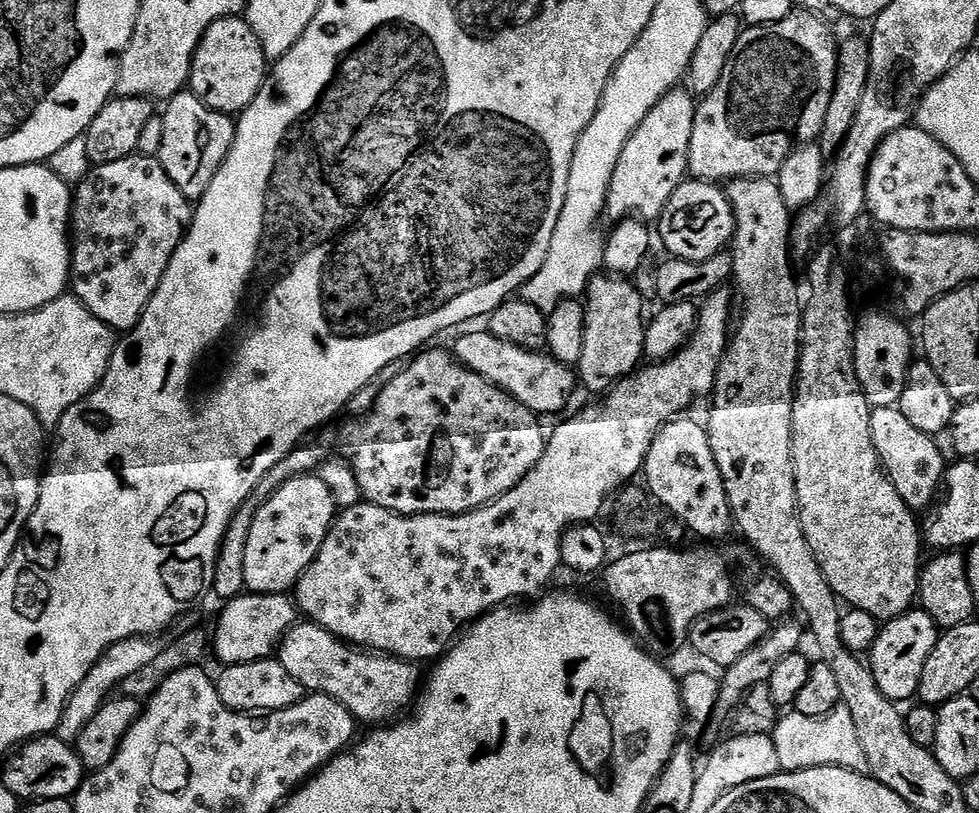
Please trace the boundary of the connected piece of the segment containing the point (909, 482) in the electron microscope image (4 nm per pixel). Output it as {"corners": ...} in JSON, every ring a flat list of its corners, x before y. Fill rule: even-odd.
{"corners":[[896,406,872,408,872,426,874,446,880,456,881,466,898,494,902,496,902,500,906,502,906,506,916,514,931,509,946,475,944,452,936,445,937,441,922,434,922,430,910,426,906,414,902,414]]}

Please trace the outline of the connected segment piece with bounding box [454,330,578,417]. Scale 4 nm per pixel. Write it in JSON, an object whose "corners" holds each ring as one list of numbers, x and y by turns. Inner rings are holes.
{"corners":[[487,330,468,332,456,340,454,355,461,364,508,393,522,406,541,417,560,412,568,404,572,391,578,388,578,376,569,365,555,360,547,351,531,352,514,346]]}

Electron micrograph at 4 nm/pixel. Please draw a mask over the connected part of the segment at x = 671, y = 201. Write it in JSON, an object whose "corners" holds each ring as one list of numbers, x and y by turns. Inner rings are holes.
{"corners":[[688,178,678,186,678,190,674,190,674,194,670,194,658,227,659,243,660,240,664,243,669,257,697,264,721,255,731,245,736,219,723,187,706,180]]}

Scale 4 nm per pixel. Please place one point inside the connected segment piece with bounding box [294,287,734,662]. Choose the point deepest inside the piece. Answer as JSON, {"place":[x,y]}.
{"place":[408,586]}

